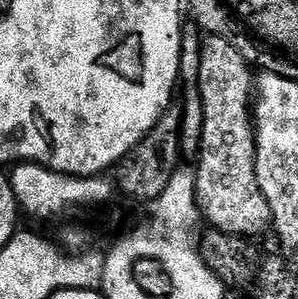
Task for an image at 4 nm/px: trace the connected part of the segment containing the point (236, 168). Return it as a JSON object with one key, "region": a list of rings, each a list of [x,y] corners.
{"region":[[[209,36],[201,44],[201,63],[199,64],[199,92],[203,100],[203,136],[201,137],[201,148],[199,151],[199,161],[195,166],[197,176],[197,206],[201,209],[201,217],[212,229],[221,230],[230,236],[249,236],[245,234],[261,234],[266,229],[270,229],[273,217],[271,208],[267,204],[267,196],[259,188],[259,176],[255,172],[255,152],[257,151],[257,132],[253,125],[253,112],[251,107],[255,102],[255,74],[252,74],[250,63],[235,49],[226,39],[220,36]]]}

